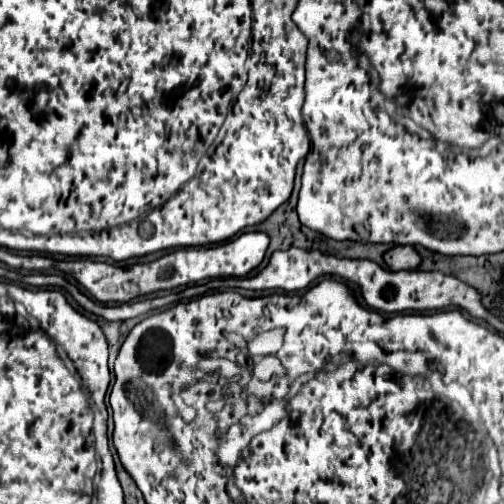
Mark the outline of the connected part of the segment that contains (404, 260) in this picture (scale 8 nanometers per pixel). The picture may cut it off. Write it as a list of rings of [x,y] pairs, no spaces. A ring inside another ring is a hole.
[[[396,246],[384,254],[384,260],[392,270],[416,270],[422,262],[414,246]]]

